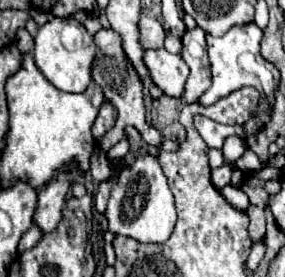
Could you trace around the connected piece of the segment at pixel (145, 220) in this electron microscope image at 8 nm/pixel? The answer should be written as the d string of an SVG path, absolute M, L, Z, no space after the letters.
M143 156L137 158L133 166L121 170L117 182L111 188L111 198L107 204L107 220L109 230L115 236L129 236L137 242L165 242L177 220L173 194L167 186L167 180L161 172L157 158Z

